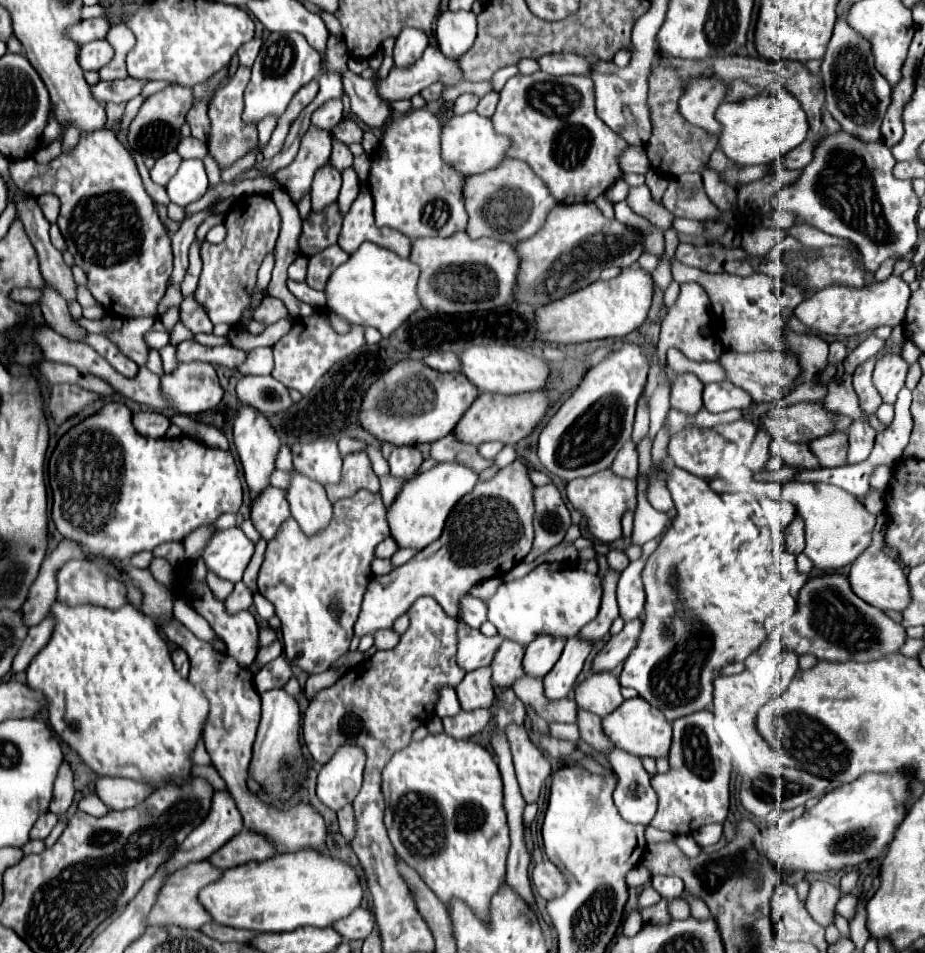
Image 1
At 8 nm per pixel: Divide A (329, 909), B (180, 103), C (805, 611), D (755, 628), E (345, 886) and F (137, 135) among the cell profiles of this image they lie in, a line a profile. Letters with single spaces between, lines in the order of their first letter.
A E
B F
C
D

